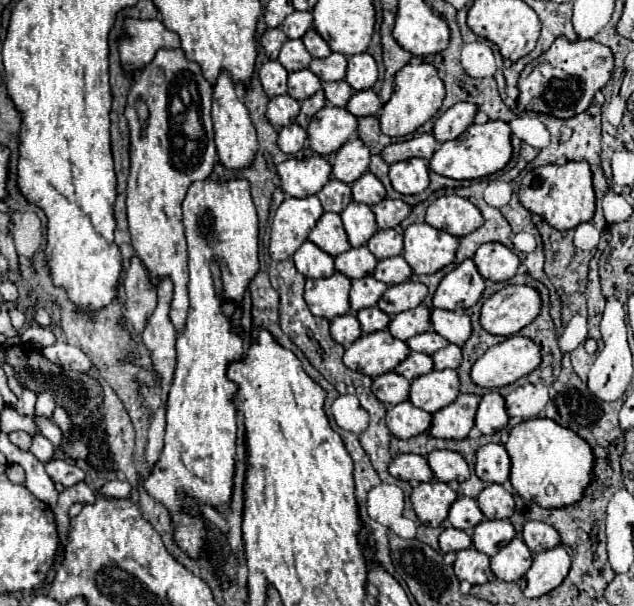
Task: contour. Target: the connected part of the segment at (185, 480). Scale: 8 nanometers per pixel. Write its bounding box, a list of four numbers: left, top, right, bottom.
[144,177,258,555]

